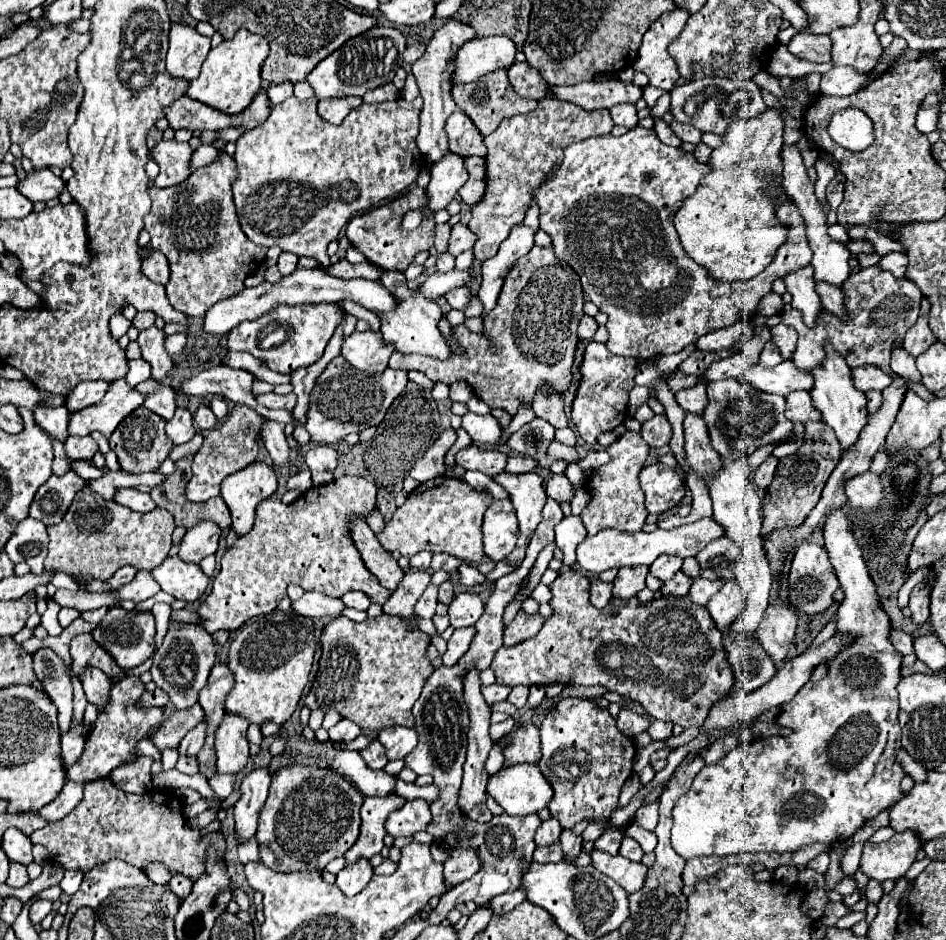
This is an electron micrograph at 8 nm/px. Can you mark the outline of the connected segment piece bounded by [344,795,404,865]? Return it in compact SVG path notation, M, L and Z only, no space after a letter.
M394 795L394 797L366 797L362 805L362 829L358 841L344 853L344 859L348 865L356 863L358 859L370 859L372 855L380 853L384 843L384 823L388 815L404 805L404 799Z

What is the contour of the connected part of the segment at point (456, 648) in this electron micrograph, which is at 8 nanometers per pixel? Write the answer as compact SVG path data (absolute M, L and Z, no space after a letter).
M464 627L464 629L458 629L458 631L452 633L452 637L448 639L448 649L442 655L442 663L446 667L456 665L456 661L468 651L468 647L470 647L470 643L474 639L474 633L476 633L474 627Z

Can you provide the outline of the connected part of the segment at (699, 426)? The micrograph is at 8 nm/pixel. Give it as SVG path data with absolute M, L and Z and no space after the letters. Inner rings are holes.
M686 413L684 417L684 449L686 449L686 461L688 465L700 475L706 477L714 473L720 467L720 455L712 449L708 427L702 415L698 413Z

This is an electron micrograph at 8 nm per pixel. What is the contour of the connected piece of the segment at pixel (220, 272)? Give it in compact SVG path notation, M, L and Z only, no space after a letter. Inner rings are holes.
M220 151L218 159L212 161L210 165L204 165L196 169L186 181L174 187L150 187L150 197L152 197L152 209L144 217L146 231L150 233L150 245L158 251L162 251L168 257L170 263L170 281L166 283L166 297L170 305L188 315L188 317L202 317L206 309L226 297L234 297L244 289L244 279L252 275L260 263L266 257L266 247L252 243L246 239L246 235L240 229L238 217L236 217L236 207L232 201L232 183L236 181L236 161L232 155L226 151ZM160 217L166 221L160 223Z

